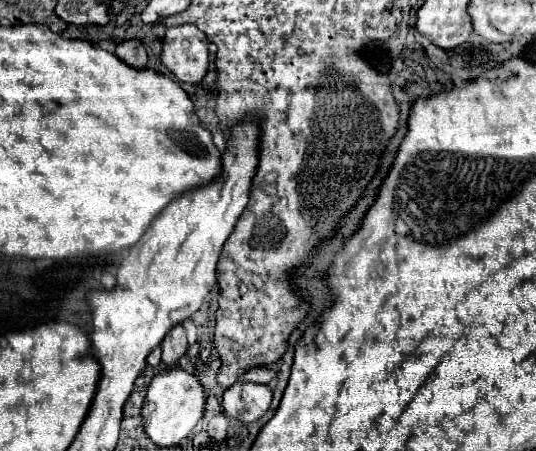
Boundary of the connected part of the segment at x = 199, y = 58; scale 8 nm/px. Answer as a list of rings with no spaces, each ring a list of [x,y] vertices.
[[[193,24],[167,28],[161,62],[183,82],[199,82],[209,66],[209,40]]]

